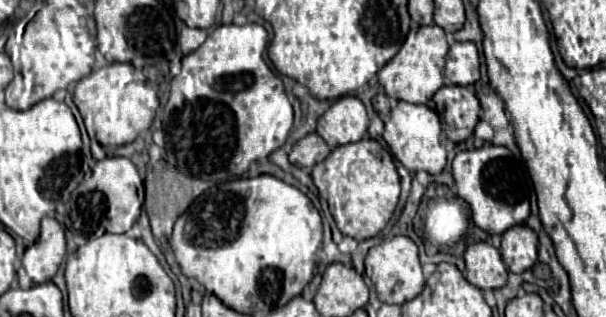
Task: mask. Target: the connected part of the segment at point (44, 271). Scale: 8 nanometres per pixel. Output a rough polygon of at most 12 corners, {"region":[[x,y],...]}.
{"region":[[41,220],[41,236],[23,254],[19,286],[55,276],[65,258],[65,232]]}

